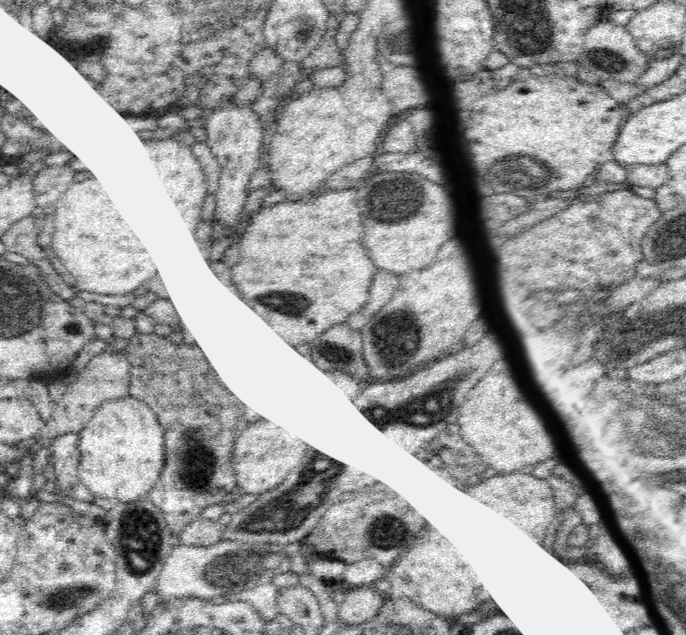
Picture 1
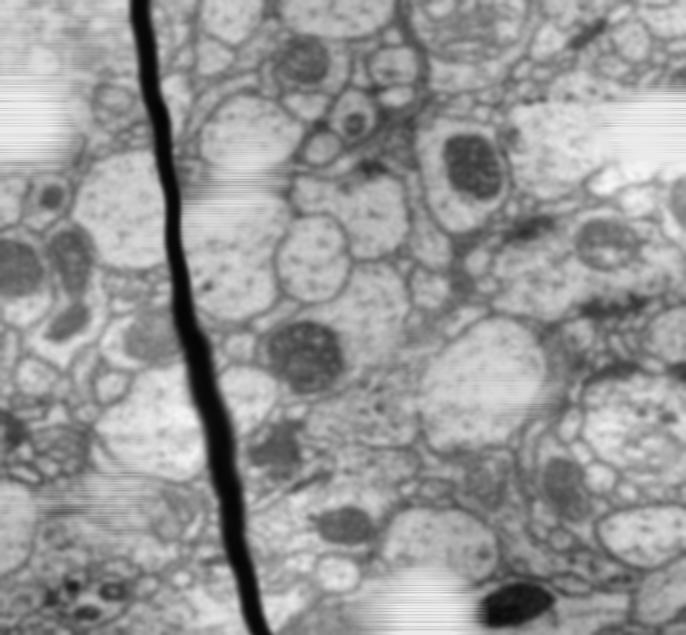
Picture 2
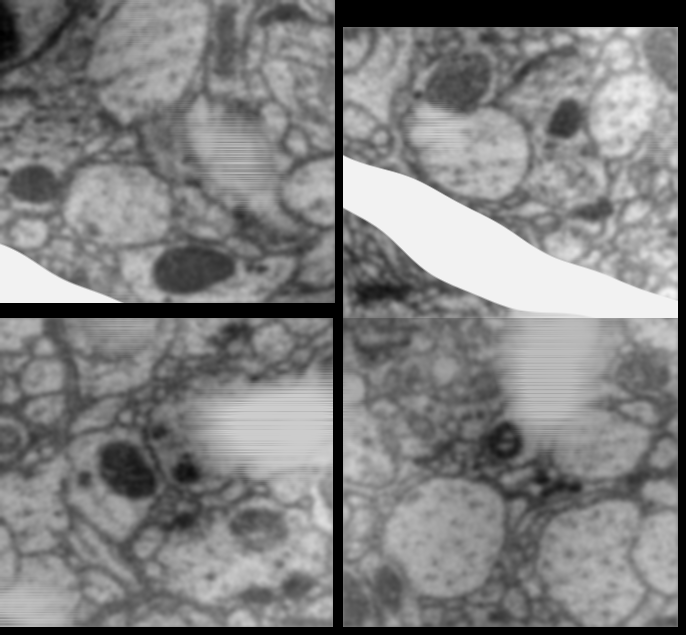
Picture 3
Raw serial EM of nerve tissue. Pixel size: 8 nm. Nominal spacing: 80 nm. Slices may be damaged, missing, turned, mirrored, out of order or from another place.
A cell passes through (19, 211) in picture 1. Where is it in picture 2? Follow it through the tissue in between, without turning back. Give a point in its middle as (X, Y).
(1, 206)

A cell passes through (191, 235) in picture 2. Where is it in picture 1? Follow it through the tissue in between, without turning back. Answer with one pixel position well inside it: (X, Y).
(302, 277)

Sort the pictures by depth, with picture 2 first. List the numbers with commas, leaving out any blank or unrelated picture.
2, 3, 1

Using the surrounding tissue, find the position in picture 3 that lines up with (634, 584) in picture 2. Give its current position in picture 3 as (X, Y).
(308, 239)

